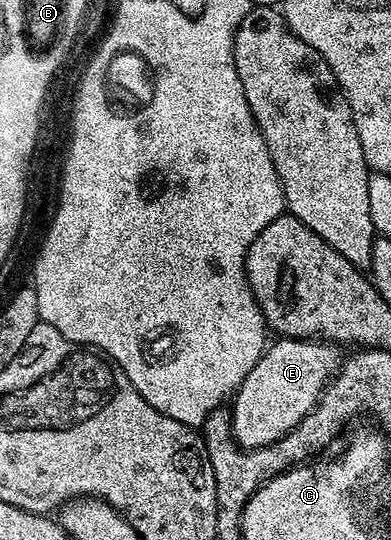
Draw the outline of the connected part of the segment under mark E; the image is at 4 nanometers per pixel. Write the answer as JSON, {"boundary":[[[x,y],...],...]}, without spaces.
{"boundary":[[[288,338],[274,341],[245,375],[231,400],[233,439],[246,450],[266,448],[299,426],[305,415],[317,407],[325,385],[333,379],[343,363],[343,356],[337,353],[340,351],[328,342]]]}

